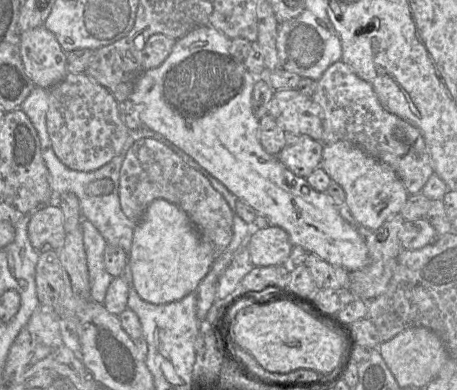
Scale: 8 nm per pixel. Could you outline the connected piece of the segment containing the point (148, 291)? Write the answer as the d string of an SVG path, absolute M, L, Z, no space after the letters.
M155 199L135 224L129 263L133 284L138 295L152 304L166 304L181 300L195 292L215 261L215 247L201 235L188 215L177 205L164 199Z

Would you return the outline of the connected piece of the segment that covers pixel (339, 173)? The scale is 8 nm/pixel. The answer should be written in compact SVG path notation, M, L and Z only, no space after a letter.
M349 142L325 144L320 167L344 189L346 205L360 229L377 229L391 217L399 215L410 196L392 167Z

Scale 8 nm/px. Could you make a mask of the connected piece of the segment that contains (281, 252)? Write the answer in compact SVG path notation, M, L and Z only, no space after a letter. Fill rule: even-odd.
M277 226L259 229L247 244L251 261L256 267L284 265L293 248L287 232Z

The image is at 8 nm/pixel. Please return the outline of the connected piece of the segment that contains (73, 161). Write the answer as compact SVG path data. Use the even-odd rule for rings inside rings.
M70 74L48 89L46 126L52 148L59 160L76 171L94 171L120 154L129 129L124 124L118 102L102 85L86 74Z

